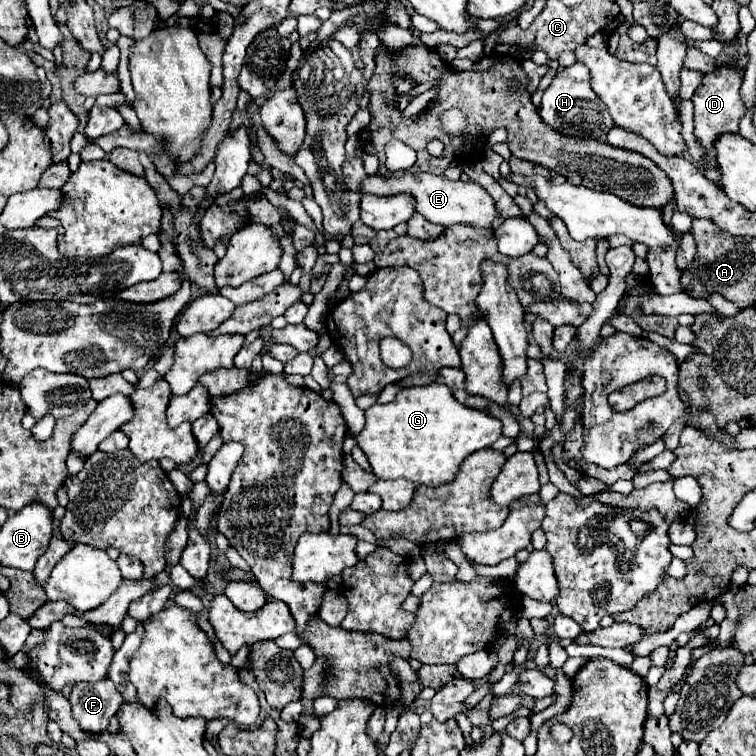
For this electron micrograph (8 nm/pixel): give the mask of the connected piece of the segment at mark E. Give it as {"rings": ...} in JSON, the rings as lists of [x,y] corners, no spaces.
{"rings":[[[404,173],[398,179],[386,179],[382,175],[368,175],[366,181],[360,187],[366,195],[380,195],[380,197],[392,197],[398,193],[408,193],[414,197],[416,205],[414,209],[424,215],[430,223],[438,223],[444,227],[466,223],[466,225],[478,225],[478,227],[492,227],[496,219],[496,207],[494,199],[486,193],[484,187],[478,183],[464,183],[464,181],[452,181],[446,175],[432,175],[432,173]]]}

